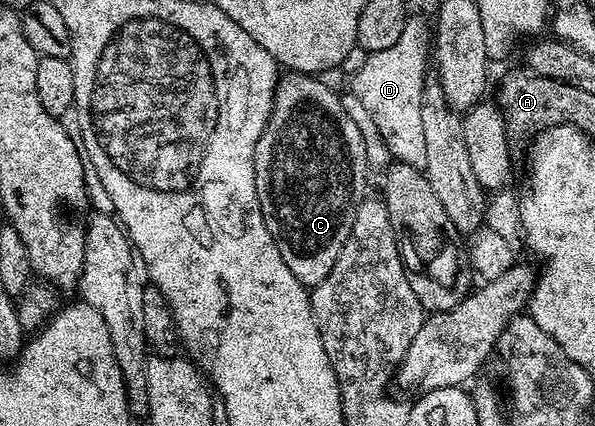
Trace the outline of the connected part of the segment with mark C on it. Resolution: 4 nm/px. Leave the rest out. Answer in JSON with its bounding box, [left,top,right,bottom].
[254,73,368,289]

